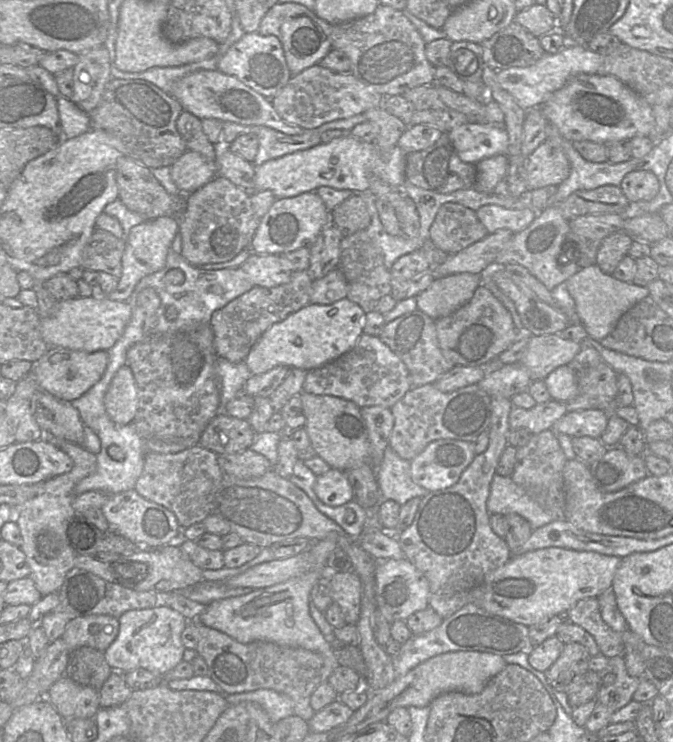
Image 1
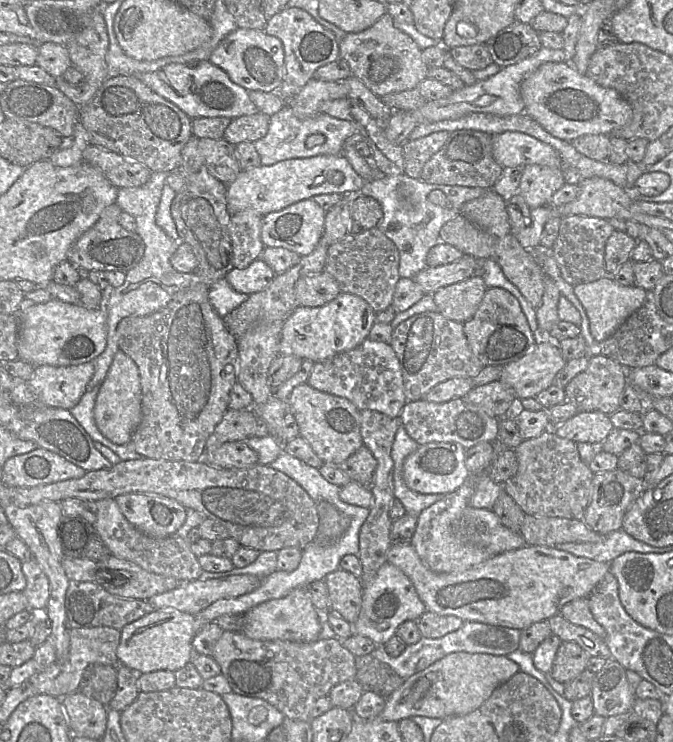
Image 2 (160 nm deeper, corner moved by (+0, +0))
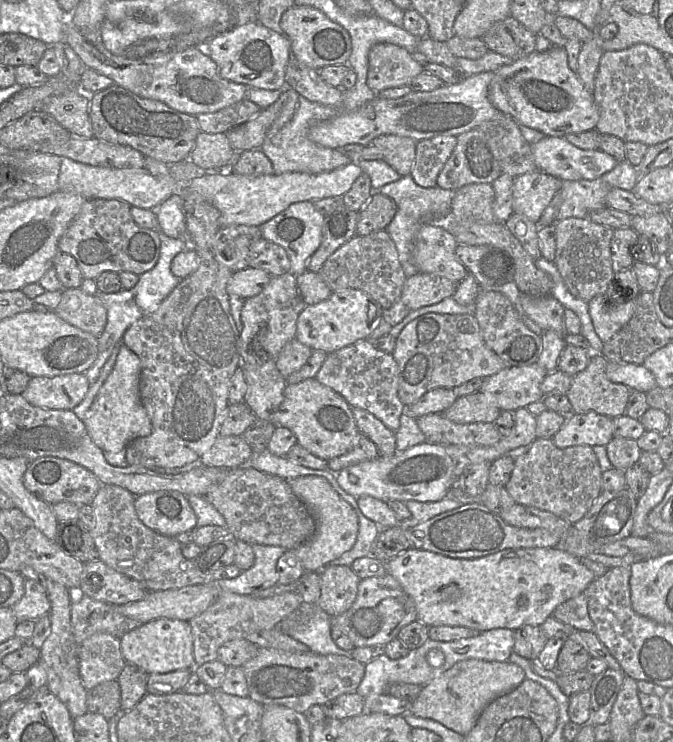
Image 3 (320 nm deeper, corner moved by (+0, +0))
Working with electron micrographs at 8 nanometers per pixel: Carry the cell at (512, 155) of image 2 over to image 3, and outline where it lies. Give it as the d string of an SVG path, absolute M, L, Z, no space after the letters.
M546 136L530 144L538 170L564 180L593 180L611 171L618 161L600 149L580 149L565 137Z

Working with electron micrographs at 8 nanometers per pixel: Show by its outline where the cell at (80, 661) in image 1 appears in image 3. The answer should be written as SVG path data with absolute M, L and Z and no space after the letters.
M118 680L103 682L87 691L88 711L99 713L107 720L121 714L121 690Z

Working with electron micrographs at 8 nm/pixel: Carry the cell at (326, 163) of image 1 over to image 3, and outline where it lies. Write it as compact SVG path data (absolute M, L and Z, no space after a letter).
M357 163L319 174L287 172L249 176L230 171L207 172L193 179L190 187L219 210L222 227L239 224L260 227L293 203L328 197L341 198L361 173Z

